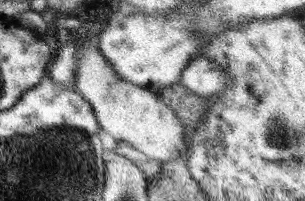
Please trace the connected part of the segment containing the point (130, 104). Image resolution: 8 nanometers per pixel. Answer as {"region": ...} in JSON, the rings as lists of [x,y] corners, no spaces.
{"region":[[[96,42],[82,43],[78,49],[75,86],[76,91],[92,105],[100,129],[111,134],[117,142],[130,143],[148,157],[162,161],[162,164],[180,157],[186,134],[180,116],[165,104],[159,93],[120,77],[104,59]]]}

